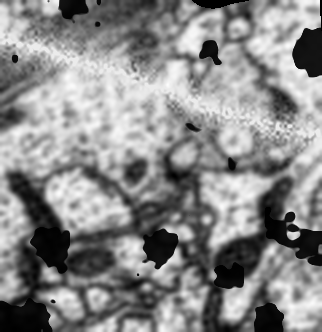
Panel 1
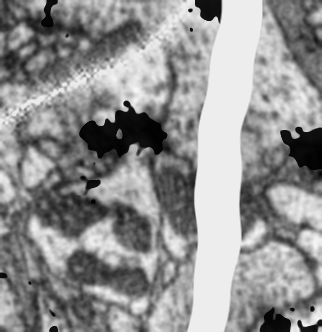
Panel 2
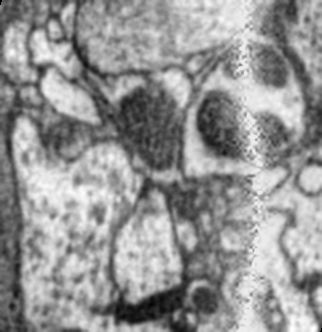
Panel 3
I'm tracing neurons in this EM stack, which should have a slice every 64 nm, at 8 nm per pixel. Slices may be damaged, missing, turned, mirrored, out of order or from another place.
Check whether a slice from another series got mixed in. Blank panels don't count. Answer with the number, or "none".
none

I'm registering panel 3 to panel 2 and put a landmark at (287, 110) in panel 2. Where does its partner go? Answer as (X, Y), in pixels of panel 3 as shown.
(60, 190)

